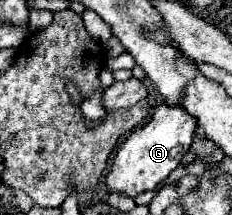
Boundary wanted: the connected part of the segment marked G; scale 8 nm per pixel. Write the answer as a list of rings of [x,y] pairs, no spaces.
[[[161,103],[153,109],[151,119],[135,129],[125,143],[119,147],[111,171],[105,179],[109,191],[123,191],[131,197],[139,195],[141,191],[155,191],[155,187],[169,177],[171,171],[175,171],[181,163],[181,157],[187,153],[187,149],[193,143],[193,133],[197,129],[197,119],[189,115],[181,105],[167,105]]]

